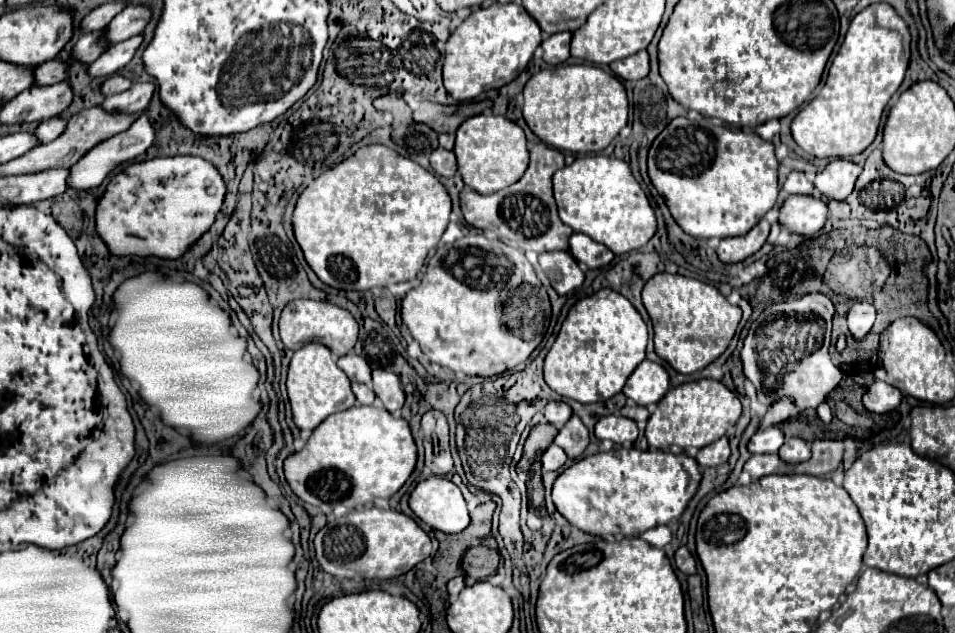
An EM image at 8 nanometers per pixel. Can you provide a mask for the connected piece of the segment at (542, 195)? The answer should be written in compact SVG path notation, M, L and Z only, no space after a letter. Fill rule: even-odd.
M536 143L530 149L530 165L522 179L494 195L480 195L470 187L464 187L460 193L460 205L464 219L478 229L490 229L500 239L510 239L522 251L558 251L568 249L568 239L574 233L568 225L562 223L556 209L556 199L552 193L552 175L564 167L564 155L548 145ZM524 209L528 209L528 219L524 219Z

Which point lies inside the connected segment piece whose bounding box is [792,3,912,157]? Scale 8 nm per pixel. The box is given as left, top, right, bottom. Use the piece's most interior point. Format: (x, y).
(843, 120)

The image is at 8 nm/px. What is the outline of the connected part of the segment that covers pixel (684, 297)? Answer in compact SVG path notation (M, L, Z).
M656 273L644 285L642 303L654 325L658 357L684 375L696 373L718 359L730 345L742 317L742 309L738 305L730 305L716 287L670 273Z

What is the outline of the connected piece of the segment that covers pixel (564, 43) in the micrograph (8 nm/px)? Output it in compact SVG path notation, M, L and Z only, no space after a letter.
M554 33L542 41L544 61L550 65L560 65L570 57L570 41L572 33Z

